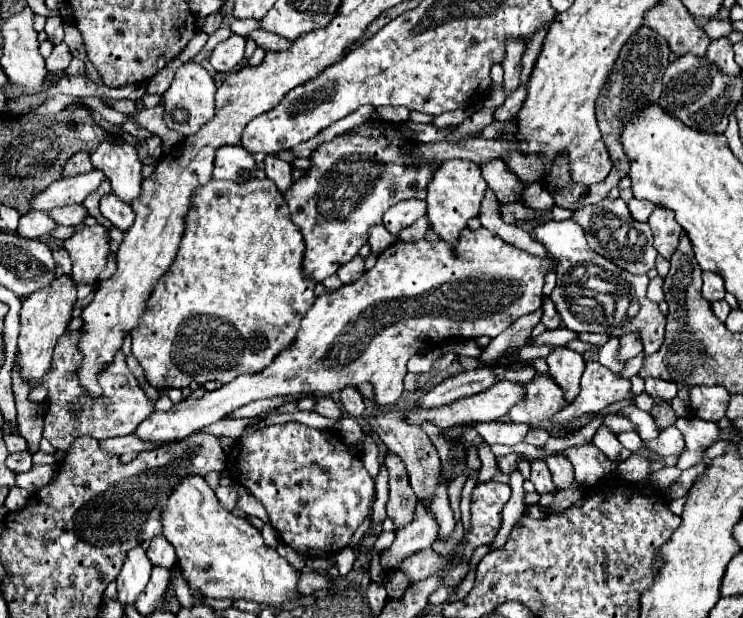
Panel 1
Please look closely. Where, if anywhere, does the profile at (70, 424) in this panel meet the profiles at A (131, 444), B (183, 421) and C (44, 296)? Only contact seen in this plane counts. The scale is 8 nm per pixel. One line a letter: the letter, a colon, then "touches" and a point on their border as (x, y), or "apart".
A: touches (116, 436)
B: touches (142, 421)
C: touches (52, 356)

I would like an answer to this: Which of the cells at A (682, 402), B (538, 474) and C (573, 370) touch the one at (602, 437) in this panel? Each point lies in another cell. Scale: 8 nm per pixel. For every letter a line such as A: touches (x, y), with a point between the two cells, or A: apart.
A: apart
B: apart
C: apart

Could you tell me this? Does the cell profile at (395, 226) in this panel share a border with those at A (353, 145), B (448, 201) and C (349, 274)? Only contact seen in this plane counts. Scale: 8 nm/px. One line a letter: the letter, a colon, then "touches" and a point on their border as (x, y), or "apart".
A: touches (394, 205)
B: touches (426, 207)
C: apart

